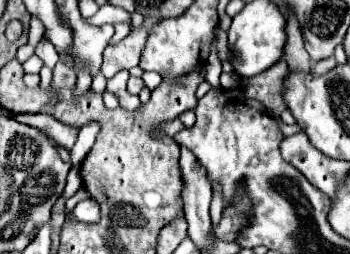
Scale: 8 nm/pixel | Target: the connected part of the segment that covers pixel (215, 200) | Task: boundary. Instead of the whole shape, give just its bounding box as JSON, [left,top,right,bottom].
[210,185,224,223]

